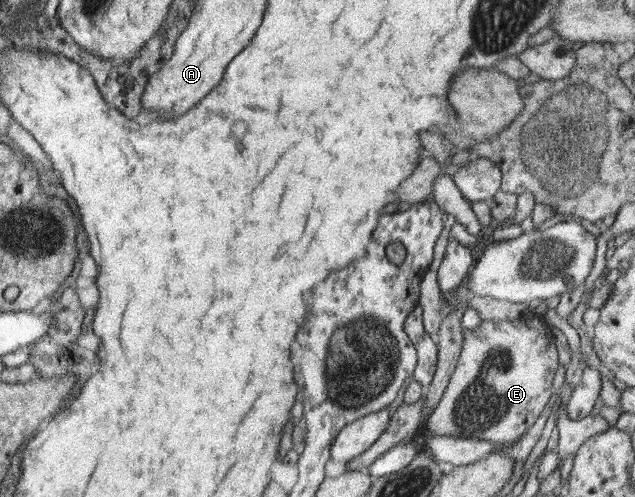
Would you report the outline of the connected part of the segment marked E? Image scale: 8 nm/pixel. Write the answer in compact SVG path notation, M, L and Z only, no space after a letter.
M526 310L520 317L515 320L486 320L482 321L480 326L473 330L463 330L463 348L460 352L457 367L452 372L448 385L440 398L438 407L434 408L434 411L428 417L426 427L433 435L453 435L454 437L470 437L478 439L480 441L488 440L492 443L502 444L507 447L518 441L527 429L530 429L536 420L540 417L542 410L553 401L553 388L552 380L554 374L558 369L560 362L558 362L558 350L556 350L556 344L554 343L554 337L552 337L552 329L550 329L543 319L542 315L538 315L533 311Z

